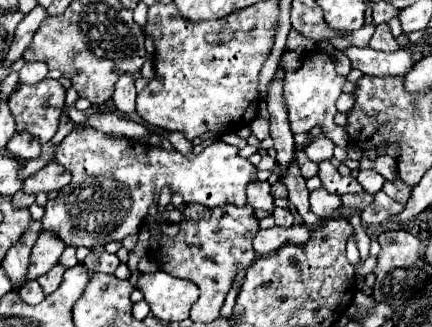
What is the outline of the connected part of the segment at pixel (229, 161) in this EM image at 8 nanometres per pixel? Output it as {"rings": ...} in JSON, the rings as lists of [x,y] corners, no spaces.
{"rings":[[[85,128],[81,132],[71,132],[57,148],[57,162],[65,166],[71,174],[73,180],[59,190],[59,196],[55,200],[49,200],[45,204],[45,216],[41,220],[45,232],[57,232],[61,240],[65,240],[65,246],[85,246],[85,248],[95,248],[95,246],[105,246],[109,242],[121,242],[129,234],[139,232],[139,224],[147,216],[147,210],[151,202],[159,196],[163,186],[169,186],[171,192],[179,192],[183,200],[197,202],[209,208],[221,206],[221,204],[235,204],[243,206],[247,204],[245,198],[245,188],[249,182],[257,178],[255,166],[237,156],[237,148],[225,144],[223,140],[211,142],[201,154],[181,154],[181,152],[167,152],[163,148],[151,146],[151,144],[139,144],[131,140],[111,140],[107,134],[101,134],[93,128]]]}

